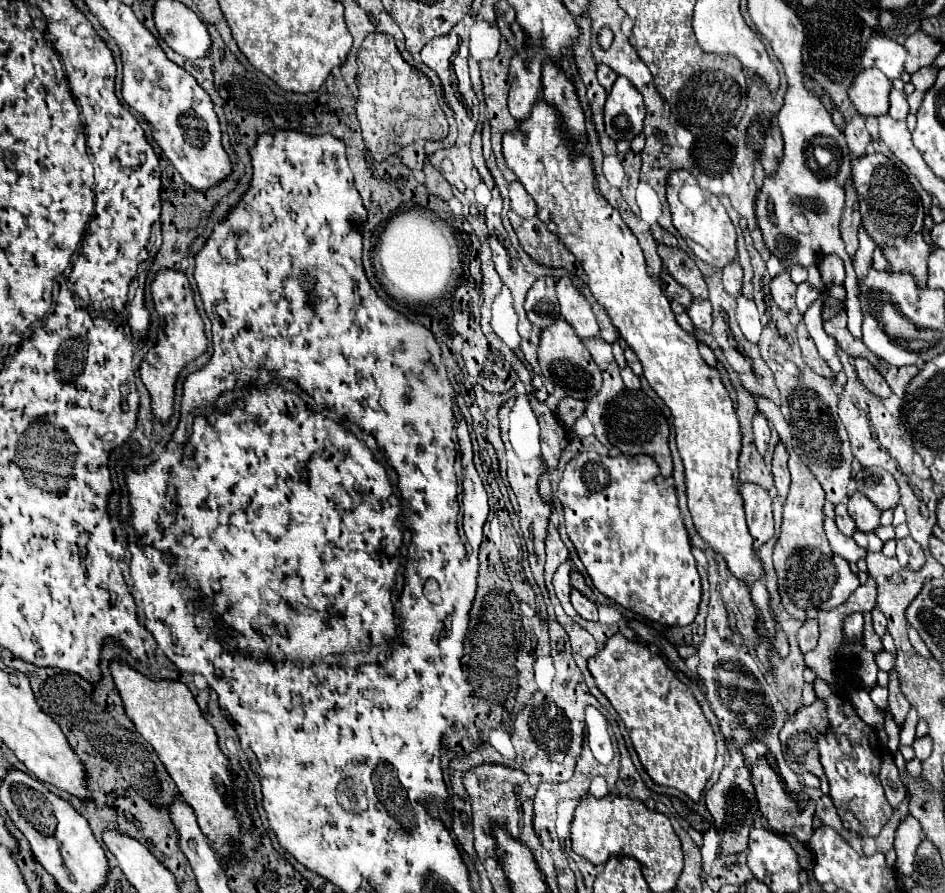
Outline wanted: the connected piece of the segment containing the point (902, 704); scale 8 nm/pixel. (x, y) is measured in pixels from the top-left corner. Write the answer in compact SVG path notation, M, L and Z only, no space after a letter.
M891 670L889 676L891 676L889 686L887 686L887 688L889 688L889 712L891 712L895 724L897 724L899 730L901 730L901 726L905 724L905 718L907 718L907 714L909 714L909 710L911 710L911 704L907 702L907 698L903 696L903 692L899 690L899 680L897 680L895 670Z

